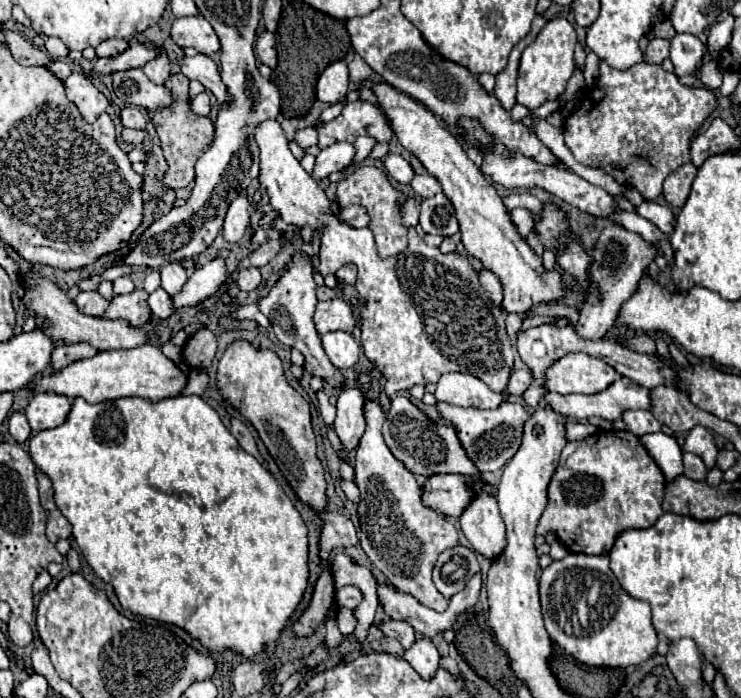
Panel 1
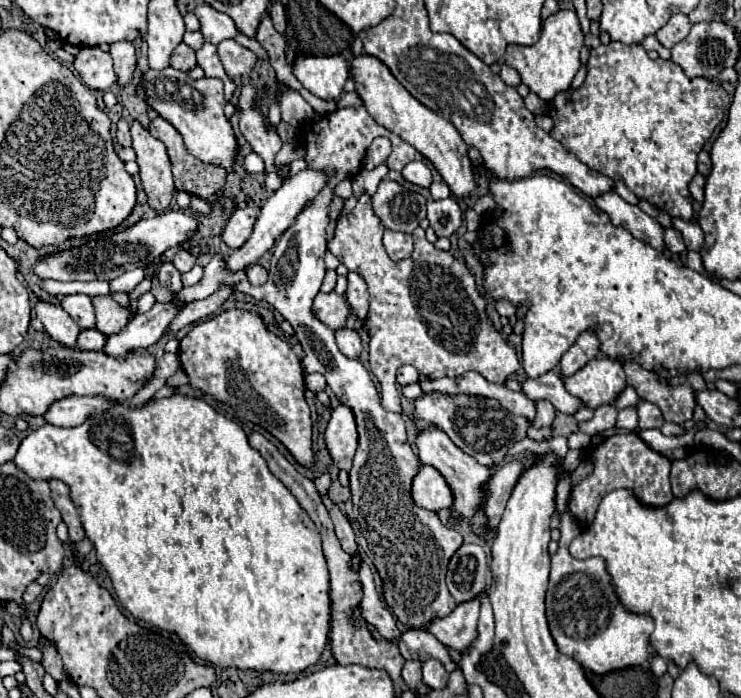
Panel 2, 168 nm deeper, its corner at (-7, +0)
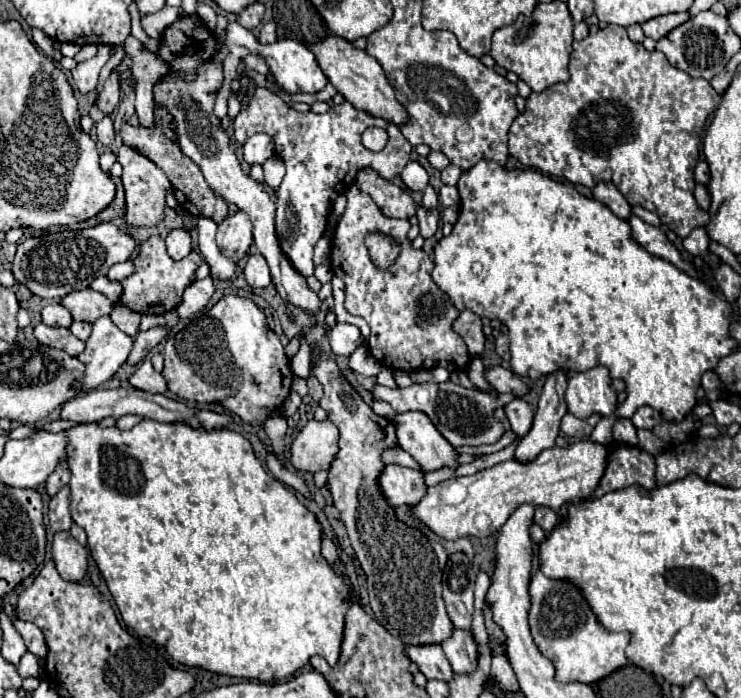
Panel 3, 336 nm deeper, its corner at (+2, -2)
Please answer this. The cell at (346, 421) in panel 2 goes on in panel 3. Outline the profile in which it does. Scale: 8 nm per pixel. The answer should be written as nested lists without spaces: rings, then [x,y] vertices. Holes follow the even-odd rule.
[[[310,420],[290,446],[290,464],[298,472],[318,472],[330,468],[330,458],[338,450],[338,430],[330,420]]]

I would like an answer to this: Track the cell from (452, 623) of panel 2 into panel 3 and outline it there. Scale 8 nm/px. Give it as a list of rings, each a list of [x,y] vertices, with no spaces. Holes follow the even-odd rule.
[[[454,630],[452,636],[442,642],[442,648],[446,652],[446,658],[452,664],[452,670],[456,674],[472,674],[478,668],[478,652],[474,646],[474,640],[466,630]]]

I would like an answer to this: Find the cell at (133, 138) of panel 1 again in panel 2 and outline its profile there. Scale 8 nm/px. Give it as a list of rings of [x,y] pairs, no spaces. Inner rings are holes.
[[[121,118],[117,122],[117,142],[121,146],[131,146],[131,132],[129,132],[129,124]]]

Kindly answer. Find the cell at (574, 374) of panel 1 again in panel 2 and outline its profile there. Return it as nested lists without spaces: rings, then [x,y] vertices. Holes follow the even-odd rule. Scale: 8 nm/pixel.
[[[599,356],[589,360],[579,372],[565,376],[565,390],[583,400],[591,410],[611,404],[627,386],[623,366],[617,360]]]

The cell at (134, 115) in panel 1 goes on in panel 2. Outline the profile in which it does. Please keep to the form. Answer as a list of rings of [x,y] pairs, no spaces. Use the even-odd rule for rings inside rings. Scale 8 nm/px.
[[[137,120],[131,124],[131,136],[133,150],[137,152],[141,184],[149,196],[149,206],[157,212],[163,212],[169,208],[175,190],[165,144],[151,136],[151,132]]]

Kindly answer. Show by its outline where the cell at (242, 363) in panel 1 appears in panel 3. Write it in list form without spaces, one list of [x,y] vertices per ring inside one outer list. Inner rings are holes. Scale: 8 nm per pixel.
[[[224,294],[206,314],[194,318],[174,338],[168,338],[162,356],[162,376],[172,394],[176,394],[182,400],[194,400],[198,404],[220,402],[244,422],[258,426],[266,416],[274,412],[276,404],[282,404],[286,400],[294,378],[288,358],[284,354],[284,346],[280,344],[278,336],[268,328],[264,312],[250,298],[242,298],[236,294]]]

